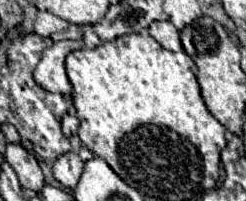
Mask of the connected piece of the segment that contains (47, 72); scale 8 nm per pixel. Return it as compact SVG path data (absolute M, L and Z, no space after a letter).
M58 41L52 47L44 49L42 59L38 67L34 69L34 81L44 87L46 91L60 93L60 95L70 95L72 93L72 83L66 75L64 59L68 53L82 49L80 41Z

